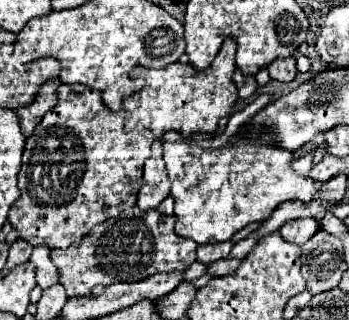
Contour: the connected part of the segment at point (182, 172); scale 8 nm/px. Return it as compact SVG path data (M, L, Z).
M240 138L238 144L230 144L212 152L198 152L188 142L164 142L164 160L168 168L168 176L172 180L172 198L176 202L176 234L184 238L192 238L196 244L212 244L230 240L238 230L252 222L260 222L270 218L270 214L288 200L310 202L314 198L316 188L314 180L308 176L312 168L312 156L306 154L302 158L294 158L292 152L282 150L266 140L250 140Z

